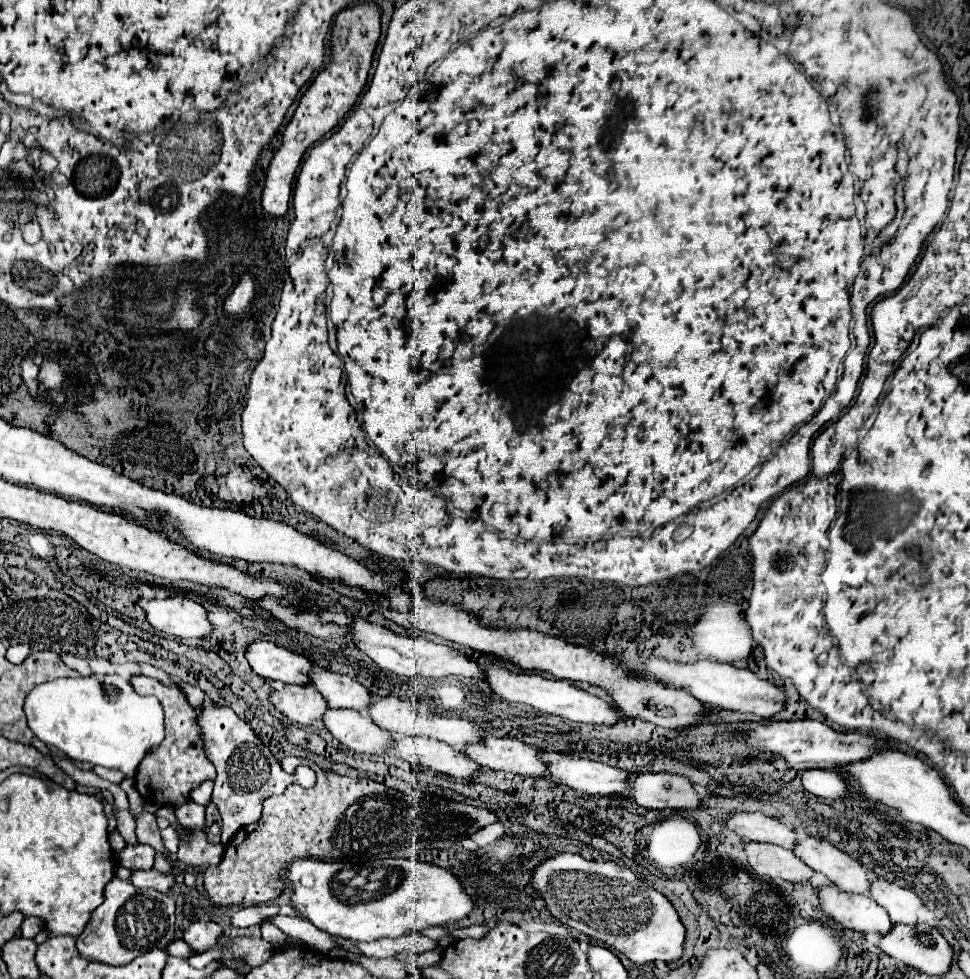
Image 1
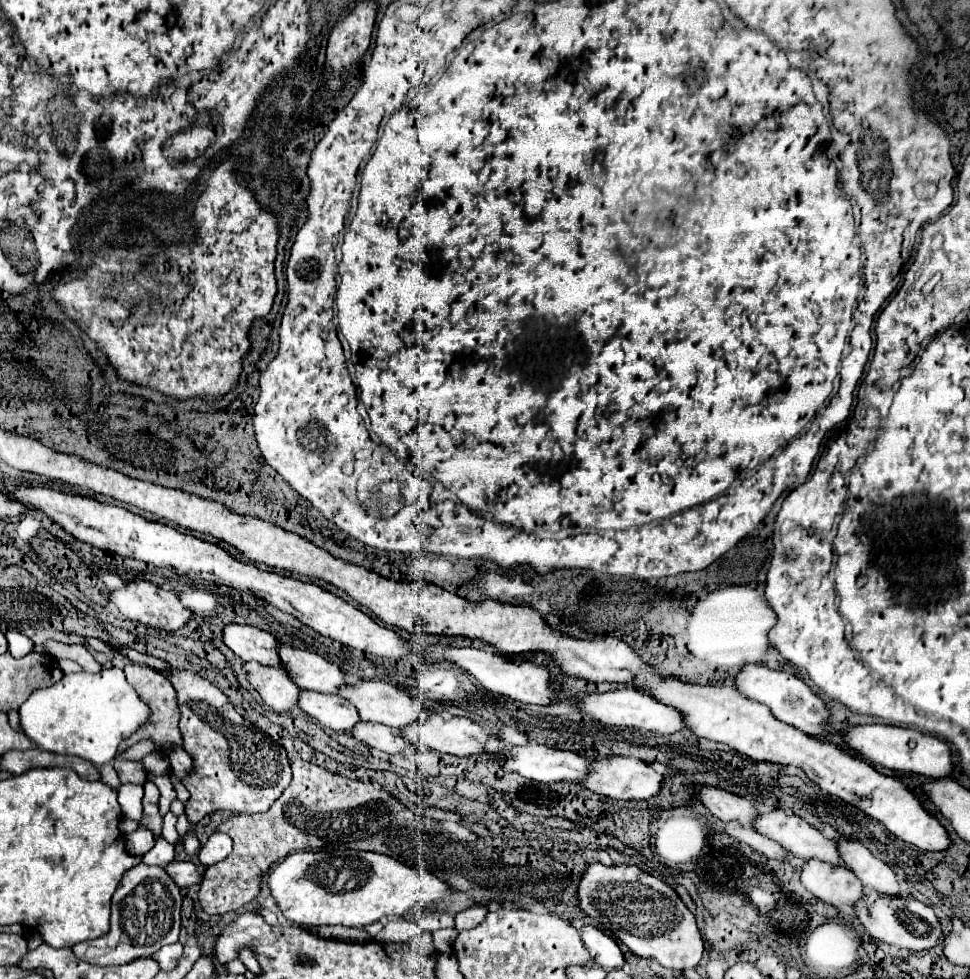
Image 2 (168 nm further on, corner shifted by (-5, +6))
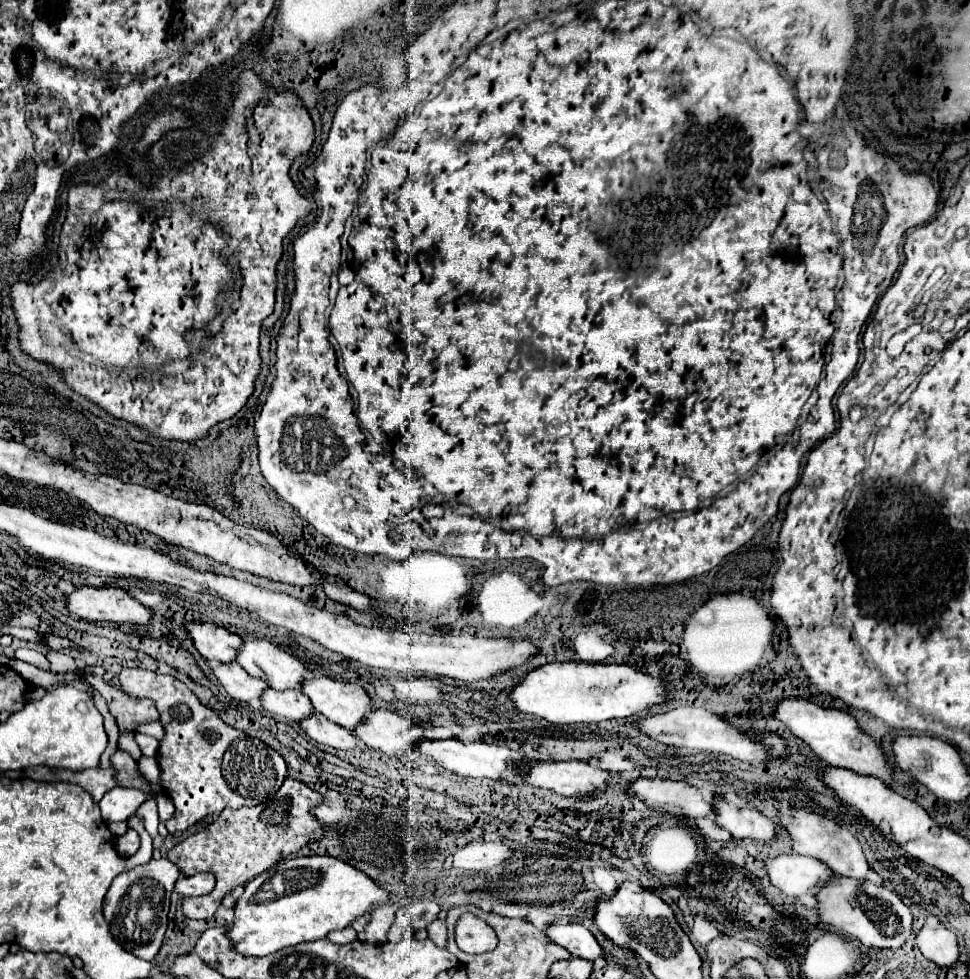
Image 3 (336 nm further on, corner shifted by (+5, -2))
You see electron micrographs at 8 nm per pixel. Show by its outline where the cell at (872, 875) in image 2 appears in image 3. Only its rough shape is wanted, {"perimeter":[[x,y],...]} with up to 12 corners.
{"perimeter":[[778,810],[792,852],[832,872],[864,878],[860,842],[836,820]]}

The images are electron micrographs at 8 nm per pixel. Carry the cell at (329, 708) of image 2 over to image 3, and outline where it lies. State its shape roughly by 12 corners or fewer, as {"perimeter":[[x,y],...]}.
{"perimeter":[[266,688],[260,696],[264,710],[298,722],[312,712],[300,690]]}

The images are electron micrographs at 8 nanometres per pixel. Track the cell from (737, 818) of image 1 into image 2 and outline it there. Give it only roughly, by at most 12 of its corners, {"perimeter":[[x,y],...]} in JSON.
{"perimeter":[[702,786],[702,804],[720,820],[752,826],[752,802],[720,788]]}

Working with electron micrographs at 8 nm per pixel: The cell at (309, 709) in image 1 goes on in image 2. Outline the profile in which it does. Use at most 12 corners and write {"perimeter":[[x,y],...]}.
{"perimeter":[[254,666],[248,680],[274,712],[290,712],[304,692],[284,668]]}

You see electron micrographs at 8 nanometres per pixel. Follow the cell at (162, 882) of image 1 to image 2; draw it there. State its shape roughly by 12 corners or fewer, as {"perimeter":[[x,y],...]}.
{"perimeter":[[192,862],[164,866],[168,876],[180,888],[202,882],[202,874]]}

